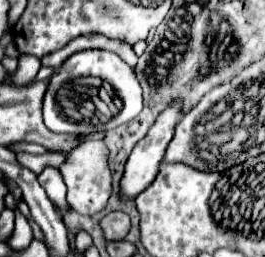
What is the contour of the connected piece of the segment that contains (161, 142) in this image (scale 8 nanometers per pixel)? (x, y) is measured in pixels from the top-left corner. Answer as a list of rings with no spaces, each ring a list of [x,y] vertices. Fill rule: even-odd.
[[[173,103],[163,111],[151,131],[131,151],[123,179],[119,183],[119,199],[131,201],[149,187],[159,171],[165,149],[173,137],[173,129],[179,123],[179,105]]]

